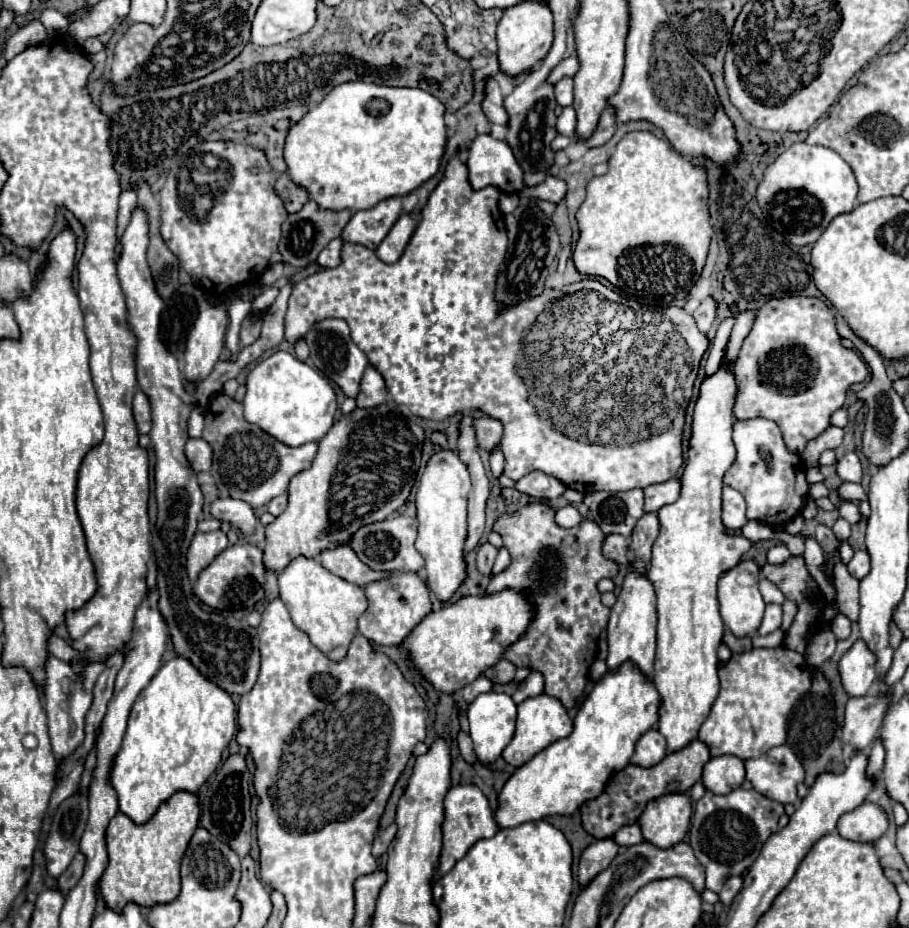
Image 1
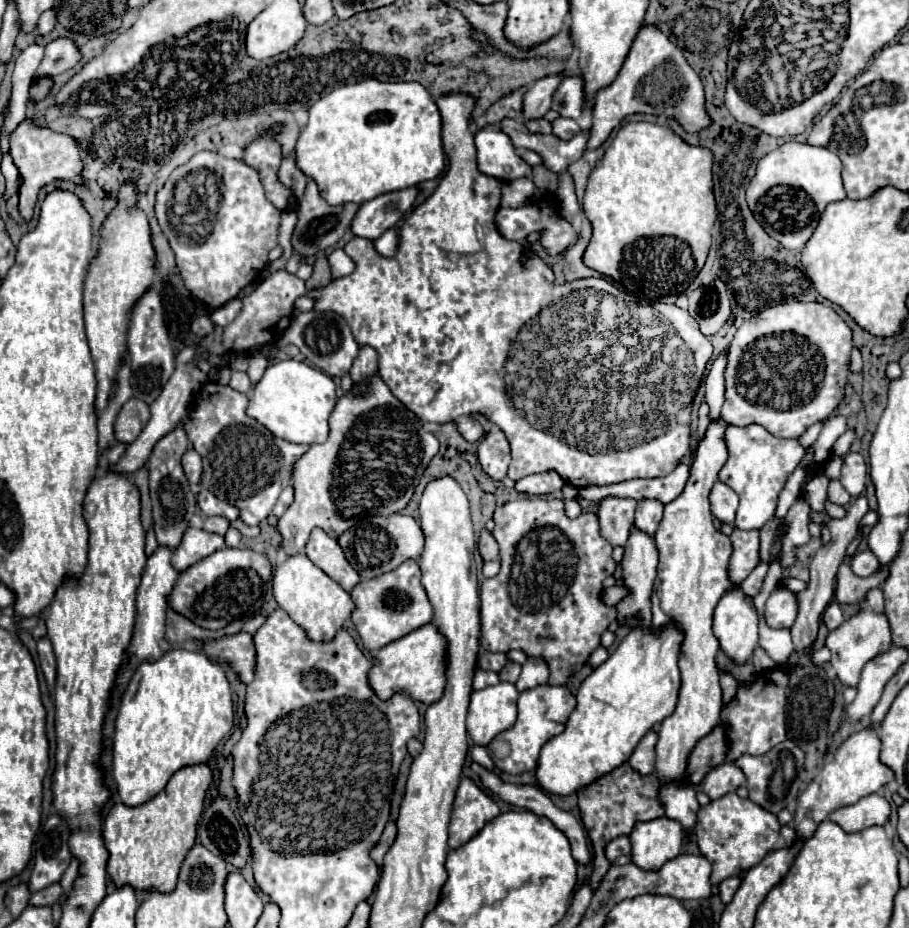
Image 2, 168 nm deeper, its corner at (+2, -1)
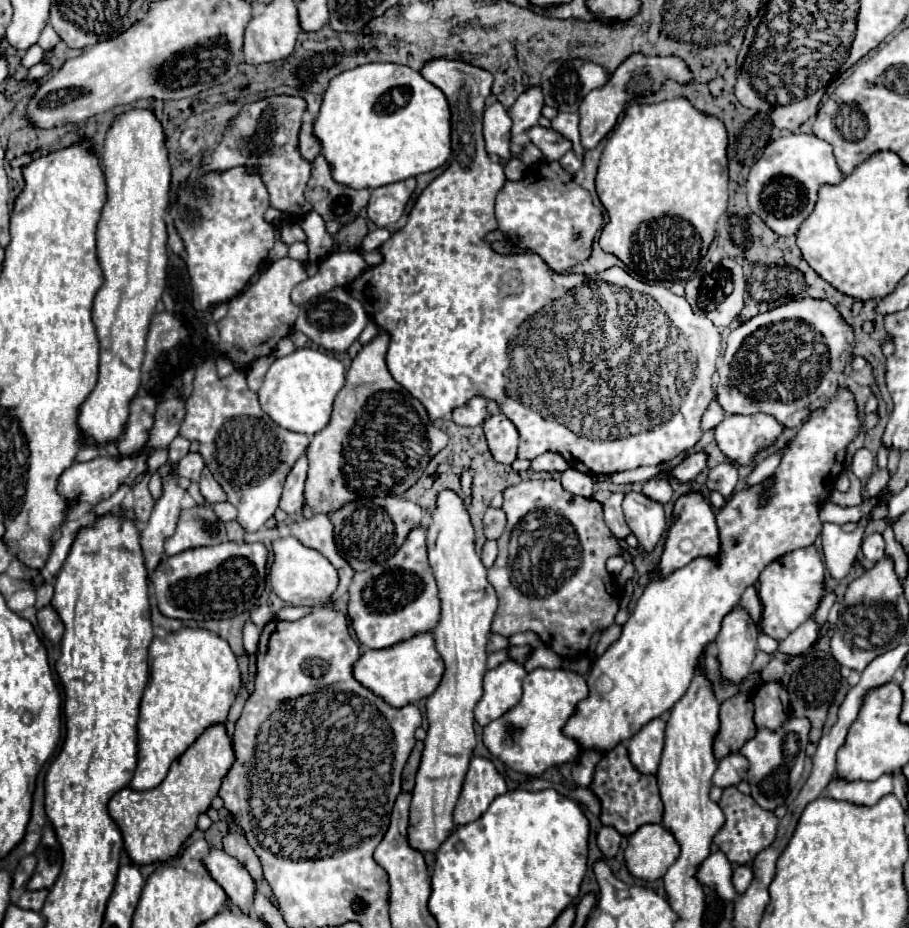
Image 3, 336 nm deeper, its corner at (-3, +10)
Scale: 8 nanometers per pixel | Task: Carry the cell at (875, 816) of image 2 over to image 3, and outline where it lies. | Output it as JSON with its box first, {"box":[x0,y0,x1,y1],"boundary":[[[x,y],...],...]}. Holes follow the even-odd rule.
{"box":[826,775,892,805],"boundary":[[[838,775],[830,781],[826,793],[838,801],[856,805],[874,805],[884,795],[892,793],[892,775],[882,775],[876,781],[842,781]]]}

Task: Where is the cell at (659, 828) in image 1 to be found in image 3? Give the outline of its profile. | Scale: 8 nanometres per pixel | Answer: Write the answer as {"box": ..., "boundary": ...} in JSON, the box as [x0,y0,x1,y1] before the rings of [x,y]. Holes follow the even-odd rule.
{"box":[624,825,678,881],"boundary":[[[644,825],[628,837],[624,861],[634,877],[656,881],[676,861],[678,853],[676,839],[662,825]]]}

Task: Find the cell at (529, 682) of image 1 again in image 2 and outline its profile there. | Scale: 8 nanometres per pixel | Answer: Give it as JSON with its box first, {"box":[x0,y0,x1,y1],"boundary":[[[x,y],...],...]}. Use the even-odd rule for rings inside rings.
{"box":[515,658,549,692],"boundary":[[[529,658],[529,660],[523,664],[523,672],[521,672],[515,688],[517,688],[519,692],[523,692],[523,690],[529,690],[529,688],[541,686],[541,684],[547,682],[547,676],[549,676],[547,664],[545,664],[541,658]]]}

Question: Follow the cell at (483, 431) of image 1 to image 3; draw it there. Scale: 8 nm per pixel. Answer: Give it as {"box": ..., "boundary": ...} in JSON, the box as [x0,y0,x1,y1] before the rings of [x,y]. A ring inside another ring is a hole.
{"box":[452,397,486,427],"boundary":[[[472,397],[466,405],[456,407],[452,417],[454,417],[454,423],[466,425],[466,427],[484,423],[484,419],[486,419],[486,399],[484,397]]]}

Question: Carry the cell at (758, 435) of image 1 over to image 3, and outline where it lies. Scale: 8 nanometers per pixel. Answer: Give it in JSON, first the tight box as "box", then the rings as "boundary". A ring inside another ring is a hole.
{"box":[714,413,782,465],"boundary":[[[766,413],[726,415],[714,431],[722,453],[732,463],[748,465],[760,449],[776,441],[782,433],[782,425]]]}

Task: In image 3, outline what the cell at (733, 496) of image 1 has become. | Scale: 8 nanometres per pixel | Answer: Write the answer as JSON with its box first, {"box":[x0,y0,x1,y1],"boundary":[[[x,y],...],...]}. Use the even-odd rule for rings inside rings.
{"box":[706,461,738,497],"boundary":[[[724,461],[724,463],[716,465],[714,469],[710,469],[708,479],[706,479],[706,487],[722,493],[724,497],[732,495],[736,483],[738,483],[738,469],[732,461]]]}

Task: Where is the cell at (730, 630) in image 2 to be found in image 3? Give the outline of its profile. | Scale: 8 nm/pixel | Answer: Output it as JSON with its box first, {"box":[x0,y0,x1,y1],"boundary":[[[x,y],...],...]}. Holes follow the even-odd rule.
{"box":[716,607,758,685],"boundary":[[[736,607],[732,613],[724,617],[722,629],[716,639],[722,679],[738,685],[752,673],[756,637],[758,627],[740,607]]]}

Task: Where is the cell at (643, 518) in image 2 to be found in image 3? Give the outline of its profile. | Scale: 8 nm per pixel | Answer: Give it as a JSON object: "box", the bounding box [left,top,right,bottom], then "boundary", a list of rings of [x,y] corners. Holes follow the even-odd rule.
{"box":[642,477,672,503],"boundary":[[[654,477],[654,479],[648,479],[642,487],[642,493],[654,501],[660,501],[660,503],[668,503],[672,499],[672,487],[666,479],[662,477]]]}

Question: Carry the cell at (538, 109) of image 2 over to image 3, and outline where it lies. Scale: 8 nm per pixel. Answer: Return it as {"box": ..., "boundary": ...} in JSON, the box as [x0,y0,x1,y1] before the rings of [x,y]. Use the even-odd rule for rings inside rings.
{"box":[510,87,544,135],"boundary":[[[530,87],[528,91],[524,91],[510,109],[510,117],[512,117],[510,133],[512,135],[526,133],[530,127],[538,125],[542,107],[544,107],[544,103],[542,103],[540,87]]]}

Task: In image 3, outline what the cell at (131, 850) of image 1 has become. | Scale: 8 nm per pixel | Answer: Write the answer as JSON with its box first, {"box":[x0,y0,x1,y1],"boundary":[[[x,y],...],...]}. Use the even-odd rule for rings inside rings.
{"box":[108,723,234,865],"boundary":[[[226,723],[212,725],[204,729],[204,733],[180,755],[168,777],[154,789],[134,791],[132,787],[124,787],[108,803],[110,817],[122,831],[124,847],[130,859],[138,865],[148,865],[154,861],[166,861],[176,857],[182,849],[182,843],[196,829],[198,815],[204,813],[212,799],[218,795],[222,785],[222,777],[234,765],[234,749],[226,731]]]}

